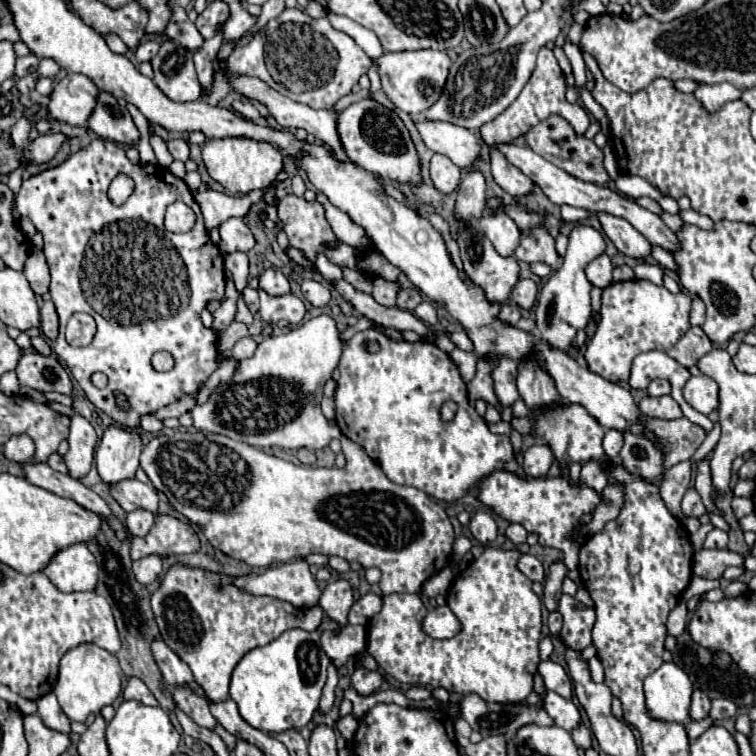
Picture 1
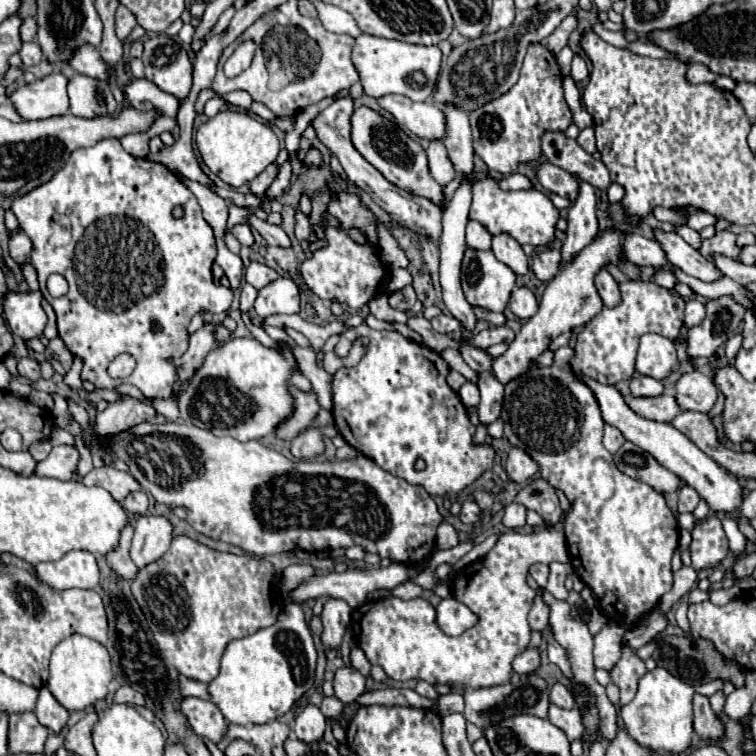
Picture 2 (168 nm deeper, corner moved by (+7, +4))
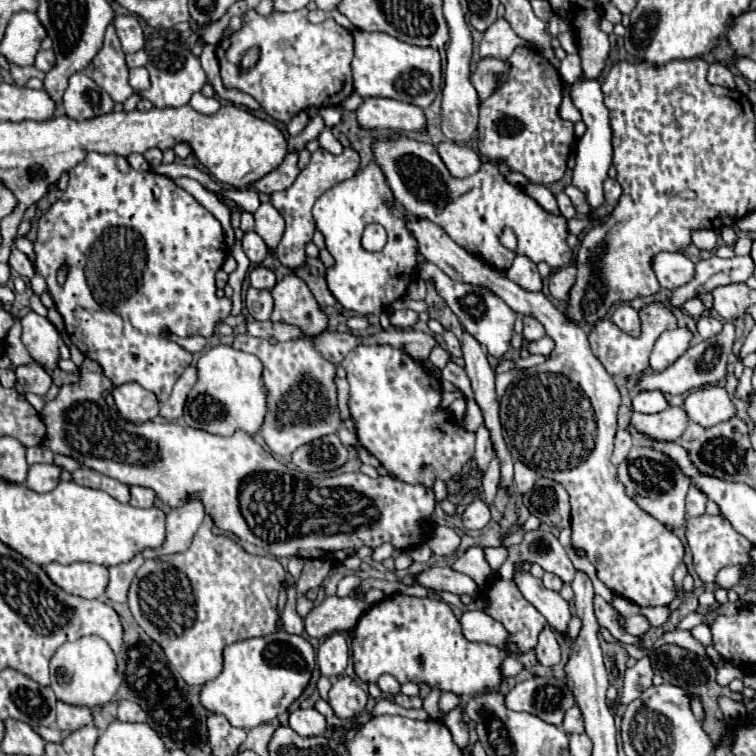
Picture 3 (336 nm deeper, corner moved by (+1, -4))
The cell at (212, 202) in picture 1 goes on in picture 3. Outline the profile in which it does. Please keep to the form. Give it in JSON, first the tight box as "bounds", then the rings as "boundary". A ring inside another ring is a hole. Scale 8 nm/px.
{"bounds":[254,153,300,195],"boundary":[[[288,153],[286,159],[282,161],[282,165],[280,165],[278,169],[274,169],[272,173],[268,173],[268,175],[264,175],[260,181],[256,181],[256,185],[254,185],[256,191],[266,193],[266,195],[272,195],[272,193],[276,193],[276,191],[288,189],[288,187],[296,181],[296,177],[298,177],[298,173],[300,173],[296,161],[298,161],[298,155]]]}

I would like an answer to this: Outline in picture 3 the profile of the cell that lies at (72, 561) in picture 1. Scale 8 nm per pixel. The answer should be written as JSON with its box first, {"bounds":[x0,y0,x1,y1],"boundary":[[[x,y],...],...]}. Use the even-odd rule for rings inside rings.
{"bounds":[44,563,108,599],"boundary":[[[48,563],[44,571],[60,589],[84,599],[100,599],[108,585],[108,569],[96,563]]]}

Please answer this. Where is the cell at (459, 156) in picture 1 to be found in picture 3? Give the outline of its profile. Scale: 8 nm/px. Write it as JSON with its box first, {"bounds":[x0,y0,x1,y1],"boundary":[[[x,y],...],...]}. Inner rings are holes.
{"bounds":[356,97,426,131],"boundary":[[[370,97],[356,111],[358,123],[364,129],[398,129],[398,131],[426,131],[426,115],[418,105],[396,101],[396,99],[382,99]]]}

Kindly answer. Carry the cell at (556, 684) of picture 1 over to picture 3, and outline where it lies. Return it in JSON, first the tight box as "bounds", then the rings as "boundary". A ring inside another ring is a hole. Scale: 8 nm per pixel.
{"bounds":[562,705,584,733],"boundary":[[[576,705],[566,711],[562,725],[564,725],[564,731],[566,731],[566,733],[584,733],[582,713],[580,713],[580,709],[578,709]]]}

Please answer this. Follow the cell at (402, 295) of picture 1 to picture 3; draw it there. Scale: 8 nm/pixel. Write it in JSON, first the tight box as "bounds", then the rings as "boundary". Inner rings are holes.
{"bounds":[390,309,418,329],"boundary":[[[402,309],[402,311],[394,311],[392,317],[390,317],[392,325],[394,327],[400,327],[400,329],[410,329],[414,327],[414,323],[418,321],[418,313],[412,311],[412,309]]]}

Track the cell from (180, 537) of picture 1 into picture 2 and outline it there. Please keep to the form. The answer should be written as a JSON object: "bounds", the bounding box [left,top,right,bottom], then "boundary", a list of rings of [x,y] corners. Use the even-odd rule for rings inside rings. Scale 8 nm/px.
{"bounds":[106,525,138,581],"boundary":[[[128,525],[124,531],[122,531],[122,539],[120,539],[120,547],[112,553],[106,555],[106,561],[108,565],[112,567],[112,571],[116,571],[116,575],[120,575],[120,579],[128,579],[132,581],[134,575],[137,575],[138,568],[132,559],[130,559],[130,541],[132,541],[134,535],[134,527]]]}

